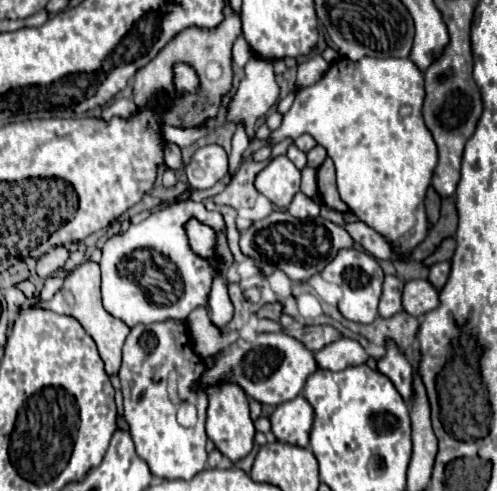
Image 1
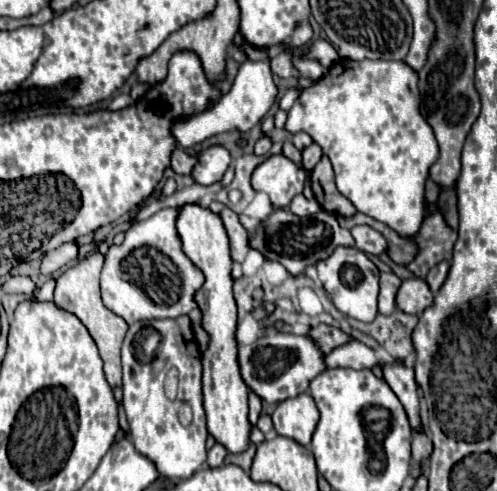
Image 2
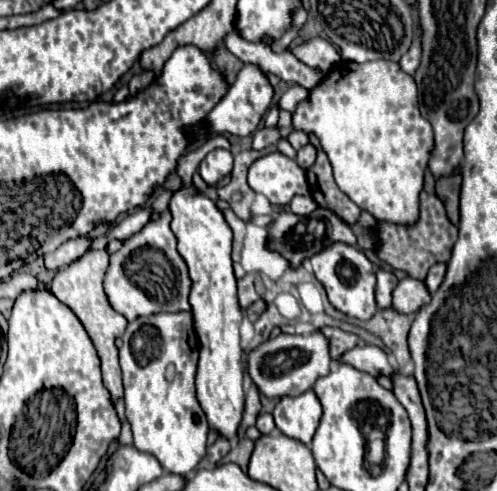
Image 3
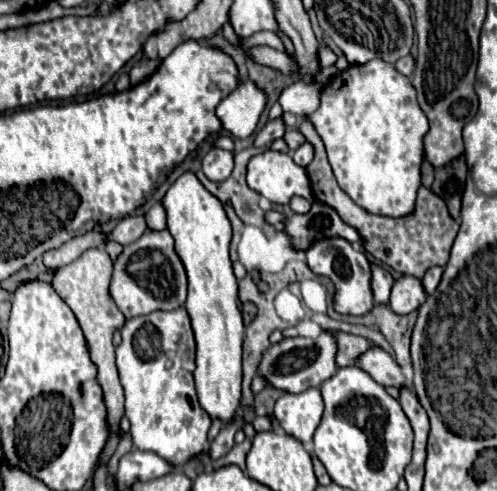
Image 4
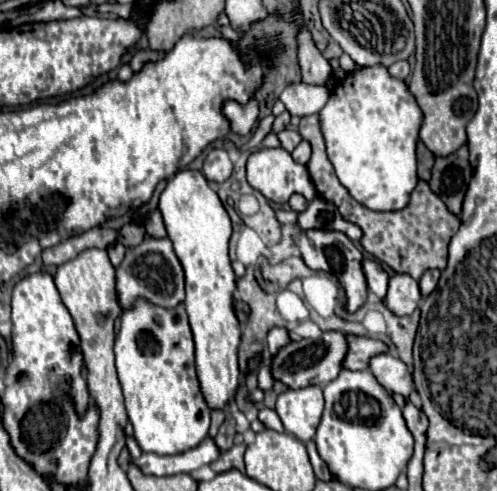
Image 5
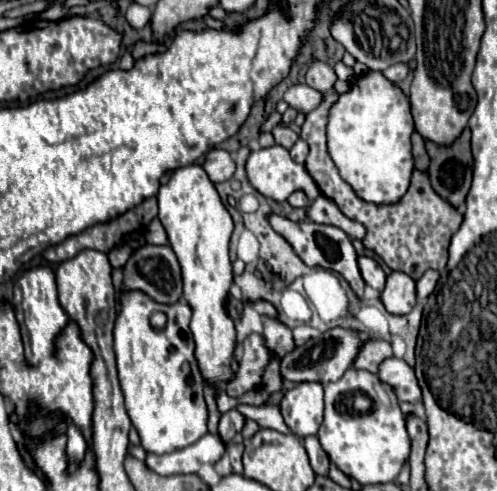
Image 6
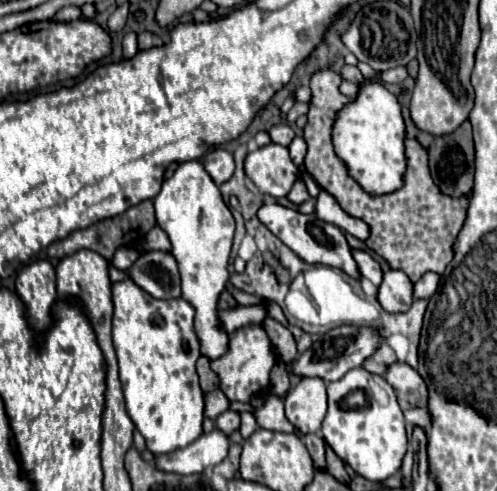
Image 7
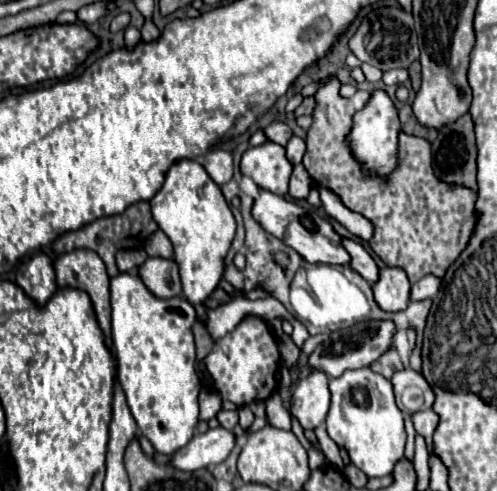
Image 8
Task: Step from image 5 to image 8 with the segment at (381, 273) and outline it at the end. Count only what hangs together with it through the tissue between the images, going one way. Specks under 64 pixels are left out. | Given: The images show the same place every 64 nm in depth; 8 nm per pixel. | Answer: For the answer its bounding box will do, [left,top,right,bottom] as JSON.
[342,238,378,282]

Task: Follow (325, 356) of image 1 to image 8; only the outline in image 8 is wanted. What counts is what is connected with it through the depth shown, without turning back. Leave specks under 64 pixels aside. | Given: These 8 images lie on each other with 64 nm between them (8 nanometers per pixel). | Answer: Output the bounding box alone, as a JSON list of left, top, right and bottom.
[392,368,434,412]

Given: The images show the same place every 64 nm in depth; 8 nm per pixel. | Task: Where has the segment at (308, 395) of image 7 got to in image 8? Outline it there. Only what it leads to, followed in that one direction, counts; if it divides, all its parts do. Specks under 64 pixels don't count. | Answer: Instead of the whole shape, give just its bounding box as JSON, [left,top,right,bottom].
[292,370,330,428]

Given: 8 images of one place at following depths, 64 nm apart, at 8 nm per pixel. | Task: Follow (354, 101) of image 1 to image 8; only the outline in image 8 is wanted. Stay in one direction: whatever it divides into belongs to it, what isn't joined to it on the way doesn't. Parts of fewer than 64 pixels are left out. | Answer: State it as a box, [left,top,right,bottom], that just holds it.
[348,90,400,176]

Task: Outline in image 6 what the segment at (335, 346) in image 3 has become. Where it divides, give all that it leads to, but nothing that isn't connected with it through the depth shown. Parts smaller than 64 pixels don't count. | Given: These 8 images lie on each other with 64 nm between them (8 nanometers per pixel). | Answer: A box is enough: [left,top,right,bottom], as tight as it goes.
[356,340,392,374]

